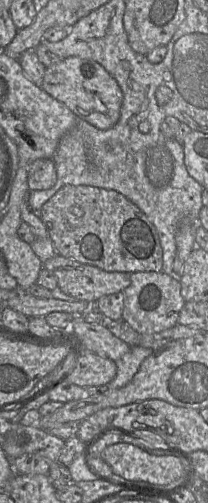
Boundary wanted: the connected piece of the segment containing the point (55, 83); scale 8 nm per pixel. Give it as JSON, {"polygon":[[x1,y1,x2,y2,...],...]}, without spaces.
{"polygon":[[68,57,46,67,42,89,65,104,79,120,85,120,98,129,111,129,120,118,123,100,121,88,117,81,93,60]]}

